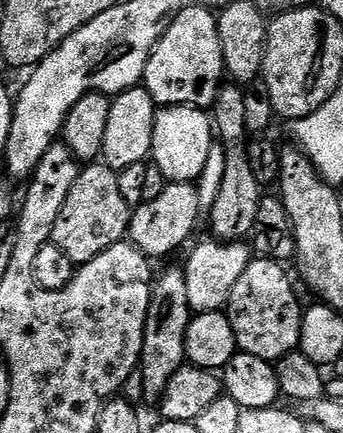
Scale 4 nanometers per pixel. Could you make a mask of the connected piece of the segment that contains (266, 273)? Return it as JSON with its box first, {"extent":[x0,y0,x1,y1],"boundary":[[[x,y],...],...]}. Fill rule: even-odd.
{"extent":[226,260,302,363],"boundary":[[[252,260],[246,271],[242,271],[242,279],[234,283],[234,291],[230,291],[226,306],[239,352],[271,363],[279,361],[287,353],[297,352],[300,347],[302,304],[296,298],[296,289],[284,269],[287,268],[279,261]]]}

